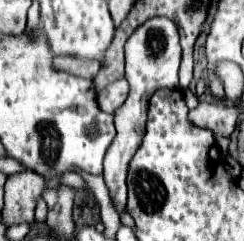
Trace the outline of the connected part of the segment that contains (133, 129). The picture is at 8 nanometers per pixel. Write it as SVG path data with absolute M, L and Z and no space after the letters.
M150 18L134 30L126 42L126 80L130 84L130 94L126 102L114 112L116 138L110 144L104 158L104 182L108 186L110 198L118 214L126 210L126 170L134 152L142 144L148 100L158 88L178 88L178 66L180 66L180 42L178 28L170 18Z

